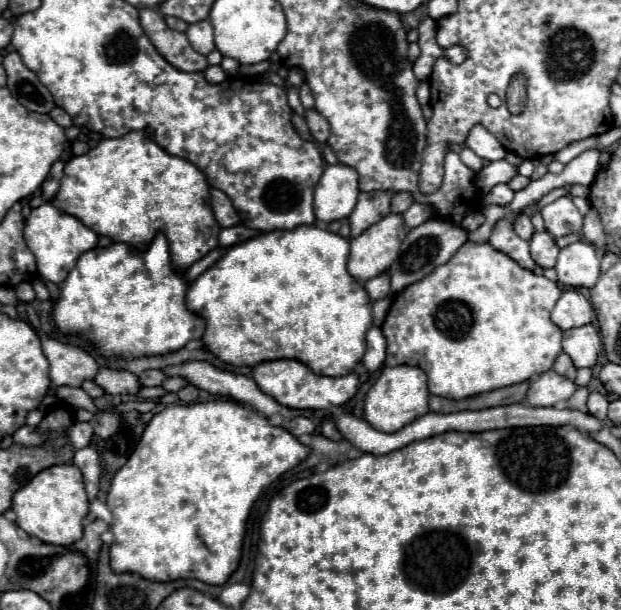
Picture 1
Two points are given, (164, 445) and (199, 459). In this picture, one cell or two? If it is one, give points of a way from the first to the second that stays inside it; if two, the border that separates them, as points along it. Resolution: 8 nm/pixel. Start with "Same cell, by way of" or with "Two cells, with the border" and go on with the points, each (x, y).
Same cell, by way of (169, 460)

